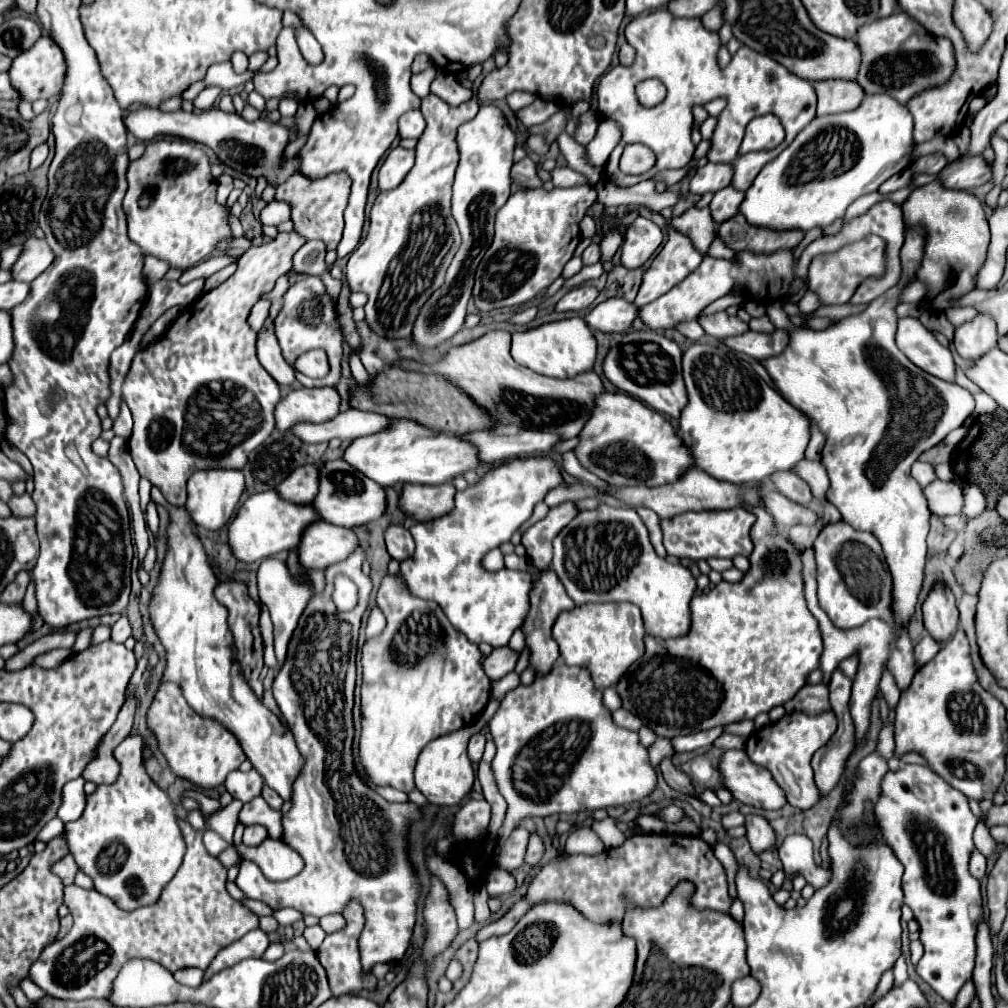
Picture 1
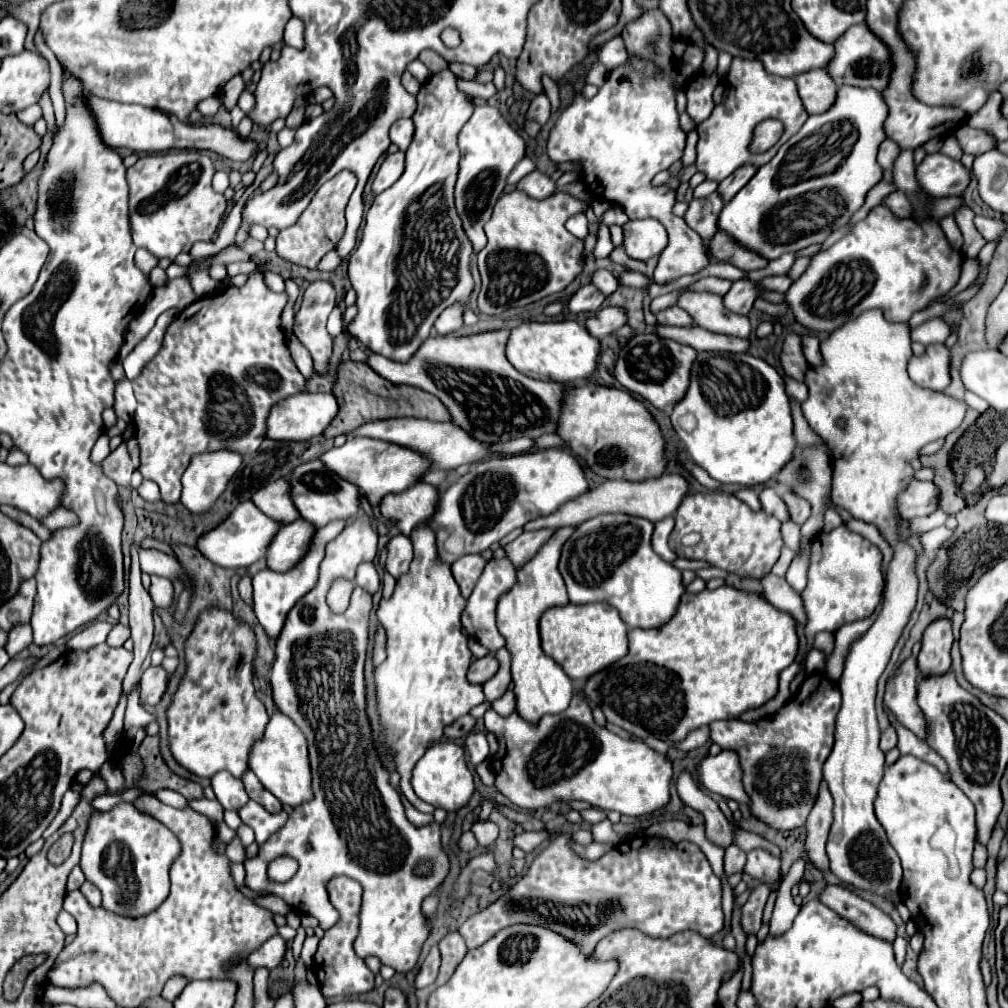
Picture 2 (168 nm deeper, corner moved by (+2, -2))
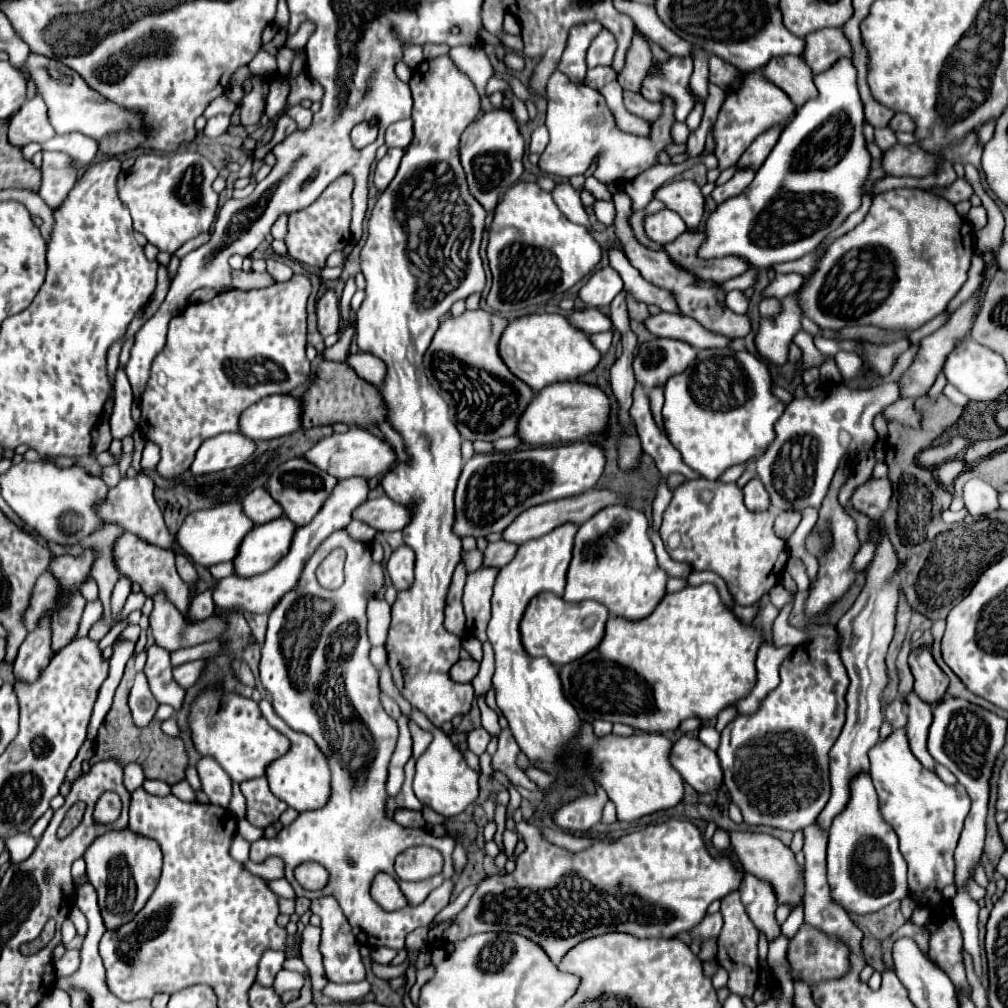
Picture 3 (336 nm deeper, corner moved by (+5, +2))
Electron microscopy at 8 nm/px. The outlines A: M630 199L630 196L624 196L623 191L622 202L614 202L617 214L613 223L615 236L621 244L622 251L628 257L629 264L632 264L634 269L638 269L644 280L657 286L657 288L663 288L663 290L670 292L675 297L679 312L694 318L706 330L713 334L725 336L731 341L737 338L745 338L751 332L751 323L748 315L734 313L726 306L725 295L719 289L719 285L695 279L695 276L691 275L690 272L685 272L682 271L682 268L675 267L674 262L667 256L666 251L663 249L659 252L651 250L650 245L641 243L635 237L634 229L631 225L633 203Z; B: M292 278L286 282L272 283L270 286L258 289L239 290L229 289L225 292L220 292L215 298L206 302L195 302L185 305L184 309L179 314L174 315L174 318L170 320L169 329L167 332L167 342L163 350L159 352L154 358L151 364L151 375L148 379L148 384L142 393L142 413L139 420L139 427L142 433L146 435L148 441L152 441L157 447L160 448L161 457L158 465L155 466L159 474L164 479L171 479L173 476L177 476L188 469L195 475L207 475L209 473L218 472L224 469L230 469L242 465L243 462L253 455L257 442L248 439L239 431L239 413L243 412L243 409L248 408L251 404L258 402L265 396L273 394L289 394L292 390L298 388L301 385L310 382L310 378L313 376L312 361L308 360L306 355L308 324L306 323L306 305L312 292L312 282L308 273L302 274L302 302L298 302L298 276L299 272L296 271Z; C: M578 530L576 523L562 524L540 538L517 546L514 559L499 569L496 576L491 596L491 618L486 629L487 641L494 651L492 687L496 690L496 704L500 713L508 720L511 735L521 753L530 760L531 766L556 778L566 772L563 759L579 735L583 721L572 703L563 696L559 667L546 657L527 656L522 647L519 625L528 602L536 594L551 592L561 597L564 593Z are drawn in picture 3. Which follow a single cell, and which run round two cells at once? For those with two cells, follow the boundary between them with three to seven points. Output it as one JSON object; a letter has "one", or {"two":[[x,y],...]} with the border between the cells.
{"A":"one","B":{"two":[[238,431],[225,431],[208,437],[195,451],[189,468]]},"C":"one"}

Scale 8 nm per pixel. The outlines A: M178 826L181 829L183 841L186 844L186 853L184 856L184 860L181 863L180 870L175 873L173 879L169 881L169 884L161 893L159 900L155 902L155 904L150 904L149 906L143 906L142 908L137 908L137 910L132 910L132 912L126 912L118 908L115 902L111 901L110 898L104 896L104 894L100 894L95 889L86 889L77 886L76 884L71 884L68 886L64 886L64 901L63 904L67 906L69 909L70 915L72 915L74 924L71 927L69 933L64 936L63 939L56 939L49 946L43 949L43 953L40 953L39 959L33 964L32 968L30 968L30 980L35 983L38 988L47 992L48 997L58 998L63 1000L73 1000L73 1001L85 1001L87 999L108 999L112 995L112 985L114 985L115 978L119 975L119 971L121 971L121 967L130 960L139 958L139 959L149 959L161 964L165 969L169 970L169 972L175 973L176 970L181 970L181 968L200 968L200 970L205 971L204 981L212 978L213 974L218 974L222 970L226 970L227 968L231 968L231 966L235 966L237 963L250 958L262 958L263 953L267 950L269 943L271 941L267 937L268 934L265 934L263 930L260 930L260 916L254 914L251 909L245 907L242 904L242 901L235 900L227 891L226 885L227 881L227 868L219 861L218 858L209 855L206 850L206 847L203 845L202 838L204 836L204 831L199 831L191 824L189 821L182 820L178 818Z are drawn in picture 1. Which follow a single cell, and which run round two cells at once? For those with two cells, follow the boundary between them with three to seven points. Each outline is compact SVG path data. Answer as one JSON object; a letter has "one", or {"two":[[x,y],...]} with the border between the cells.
{"A":{"two":[[259,929],[248,931],[229,943],[203,970]]}}

